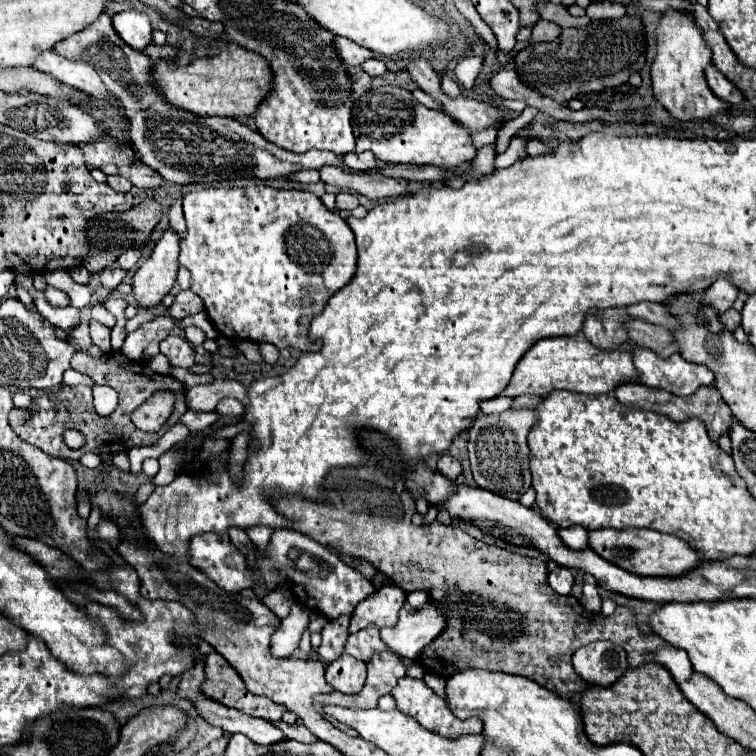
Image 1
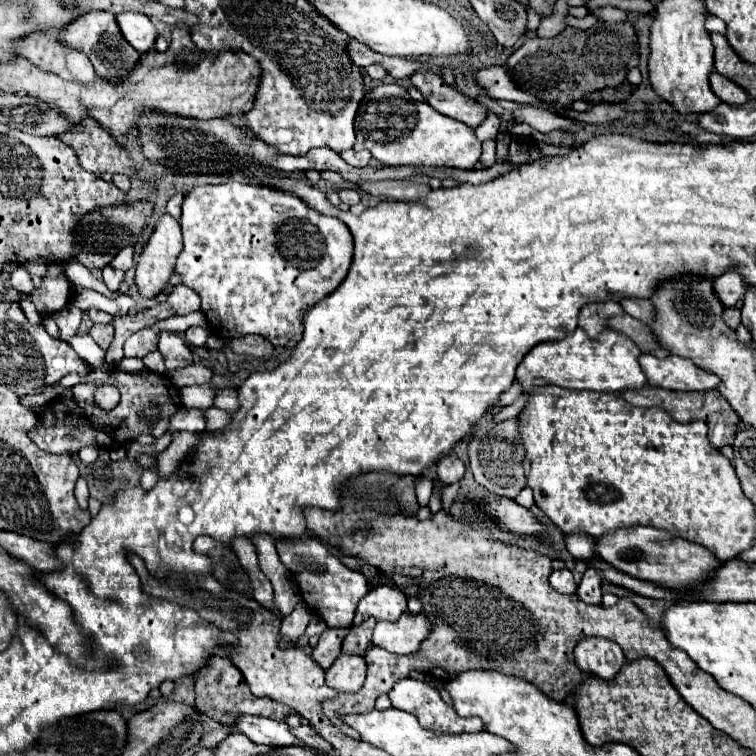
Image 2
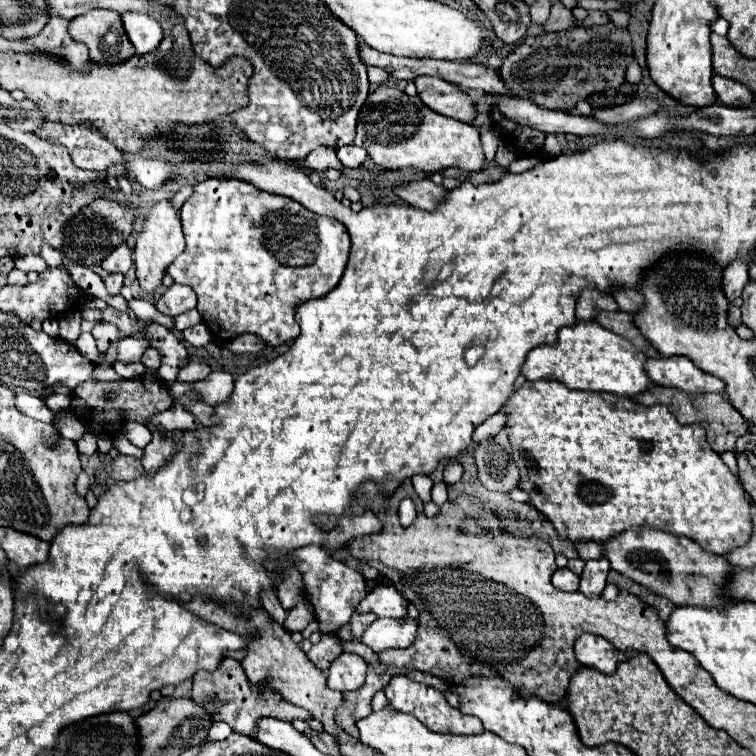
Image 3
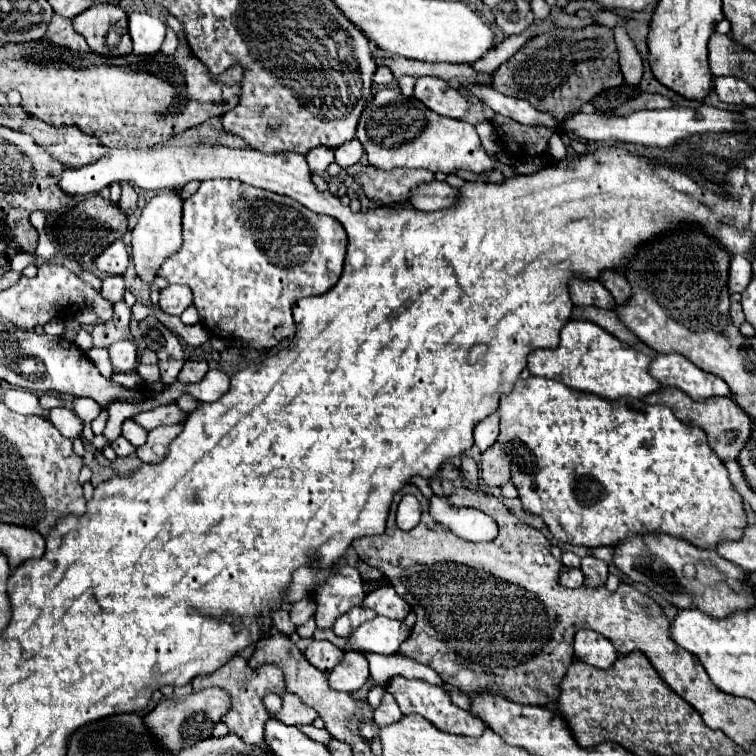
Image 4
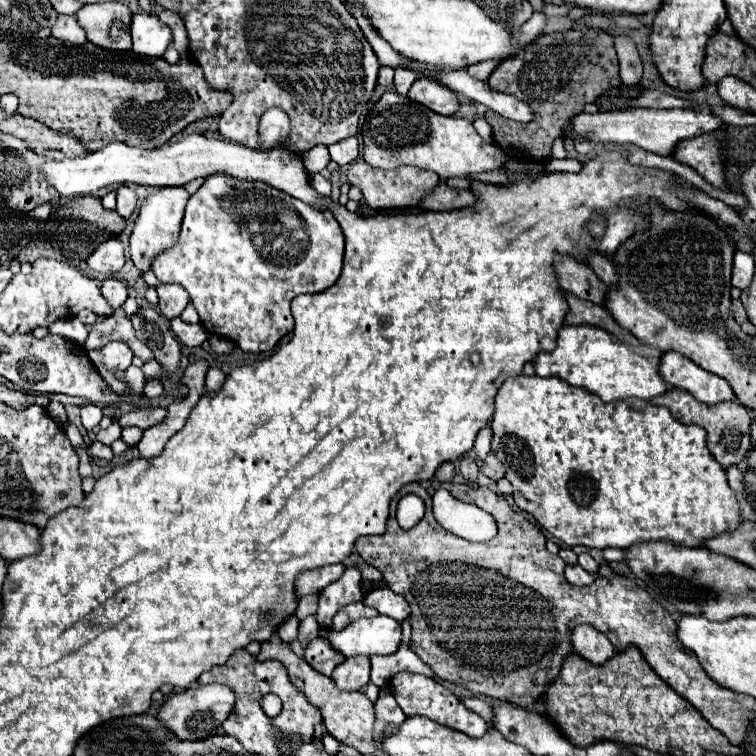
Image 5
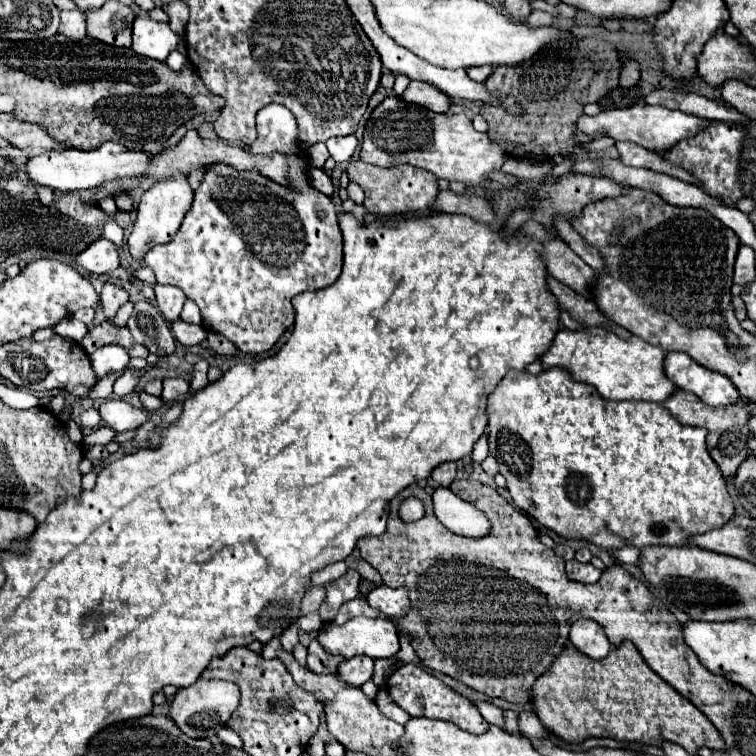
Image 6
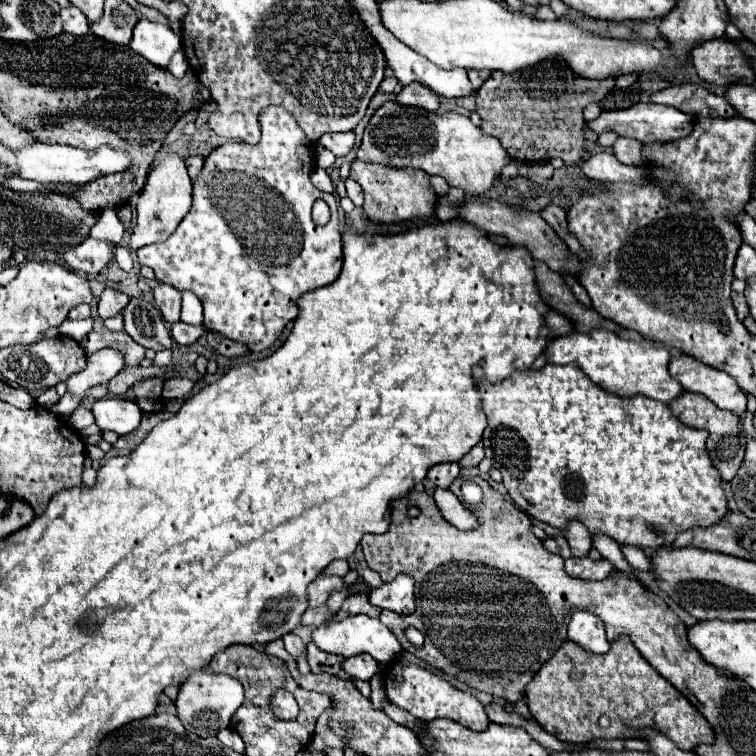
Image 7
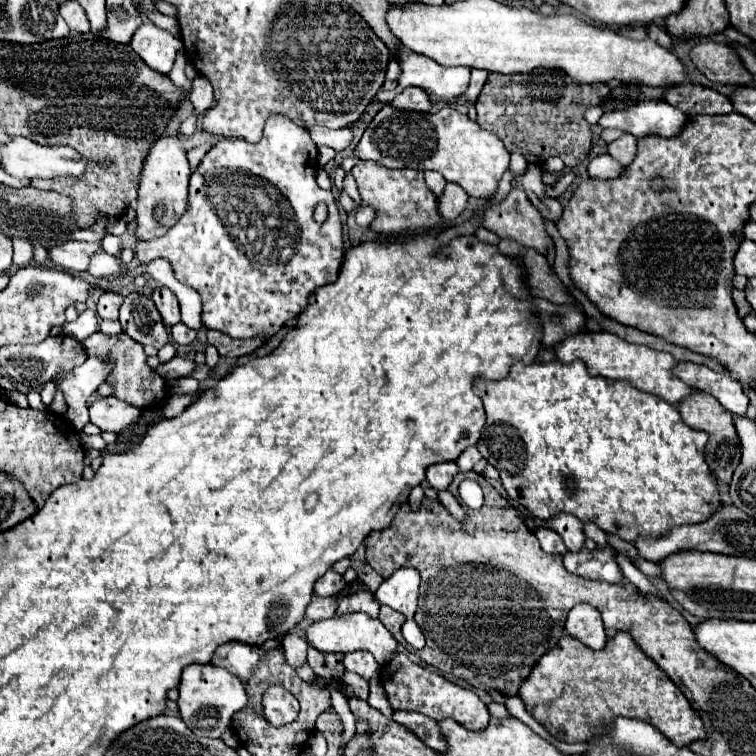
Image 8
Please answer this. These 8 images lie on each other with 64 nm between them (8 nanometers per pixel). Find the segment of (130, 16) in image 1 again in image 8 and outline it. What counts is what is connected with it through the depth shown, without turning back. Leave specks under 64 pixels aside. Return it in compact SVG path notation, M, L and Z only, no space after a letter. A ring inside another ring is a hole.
M146 22L136 30L130 46L152 70L168 76L174 68L174 60L182 48L182 42L168 30Z

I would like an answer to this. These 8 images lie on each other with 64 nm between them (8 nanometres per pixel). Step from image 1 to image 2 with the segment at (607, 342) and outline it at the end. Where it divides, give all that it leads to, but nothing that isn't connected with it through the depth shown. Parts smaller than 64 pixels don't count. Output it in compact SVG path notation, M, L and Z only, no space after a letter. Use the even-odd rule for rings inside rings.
M590 302L580 310L578 326L584 328L588 336L596 338L596 334L606 328L606 320L618 314L624 314L618 302Z

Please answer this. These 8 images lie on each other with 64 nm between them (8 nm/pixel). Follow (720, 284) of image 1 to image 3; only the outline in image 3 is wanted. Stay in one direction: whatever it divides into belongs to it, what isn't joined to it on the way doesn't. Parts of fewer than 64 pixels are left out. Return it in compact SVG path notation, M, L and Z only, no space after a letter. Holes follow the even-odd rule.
M732 260L726 268L724 268L724 294L726 298L732 302L734 298L738 298L744 290L744 286L748 284L750 276L748 276L748 264L744 260Z

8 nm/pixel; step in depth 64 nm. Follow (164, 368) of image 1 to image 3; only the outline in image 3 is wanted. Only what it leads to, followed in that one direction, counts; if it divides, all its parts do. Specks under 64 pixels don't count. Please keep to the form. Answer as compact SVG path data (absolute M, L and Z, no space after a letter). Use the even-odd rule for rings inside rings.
M148 348L141 358L141 362L145 367L149 369L158 369L161 364L159 352L156 352L154 348Z

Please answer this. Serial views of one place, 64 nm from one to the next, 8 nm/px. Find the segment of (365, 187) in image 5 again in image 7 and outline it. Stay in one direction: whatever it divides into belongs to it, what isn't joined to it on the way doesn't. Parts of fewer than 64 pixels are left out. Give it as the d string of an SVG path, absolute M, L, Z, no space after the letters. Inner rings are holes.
M354 160L350 168L350 178L356 180L364 190L364 212L374 224L398 224L408 220L432 222L438 196L430 186L430 176L416 168L390 168L372 162Z

